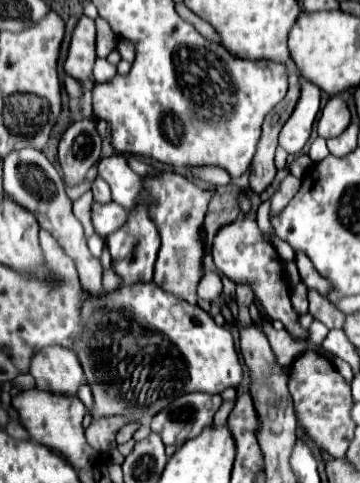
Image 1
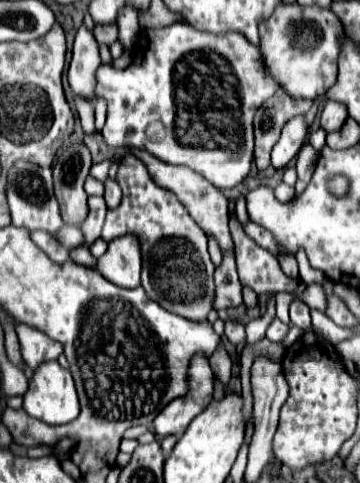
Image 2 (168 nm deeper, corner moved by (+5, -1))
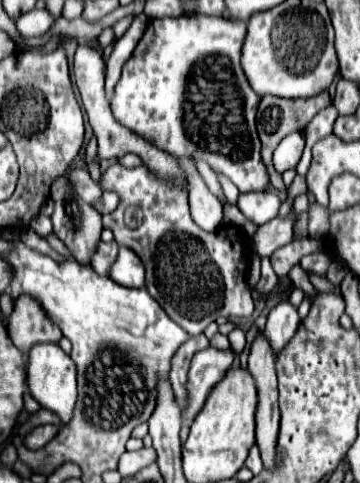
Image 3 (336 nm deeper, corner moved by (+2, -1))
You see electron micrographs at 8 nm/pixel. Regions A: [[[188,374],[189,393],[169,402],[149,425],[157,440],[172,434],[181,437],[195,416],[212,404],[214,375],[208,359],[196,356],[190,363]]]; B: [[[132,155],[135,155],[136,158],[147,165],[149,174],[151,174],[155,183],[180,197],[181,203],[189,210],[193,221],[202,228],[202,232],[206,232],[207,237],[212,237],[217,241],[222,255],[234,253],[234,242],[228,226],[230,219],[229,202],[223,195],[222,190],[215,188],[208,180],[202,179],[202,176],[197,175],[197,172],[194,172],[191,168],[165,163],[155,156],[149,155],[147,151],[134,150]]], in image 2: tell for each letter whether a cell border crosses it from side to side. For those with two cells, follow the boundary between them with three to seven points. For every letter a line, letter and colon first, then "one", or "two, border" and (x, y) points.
A: one
B: one

